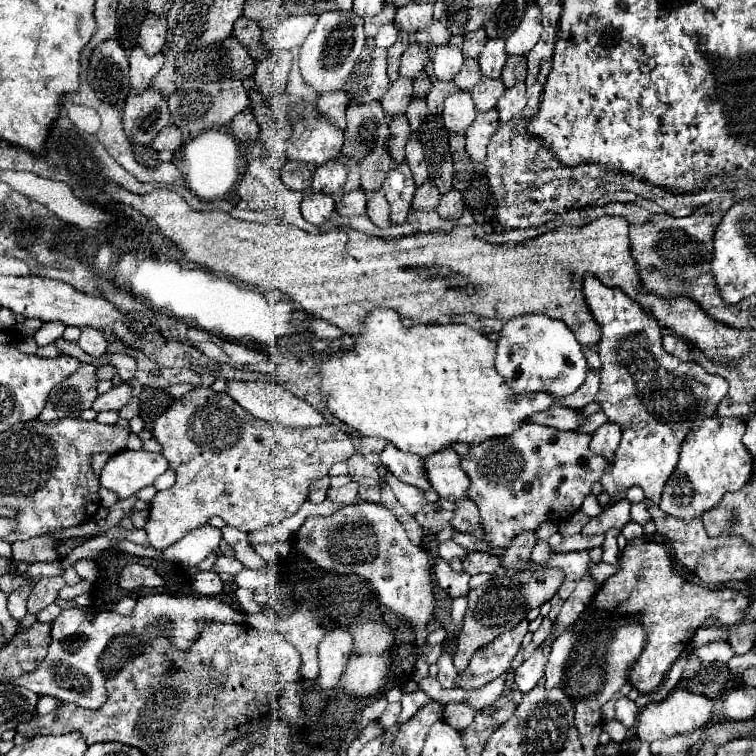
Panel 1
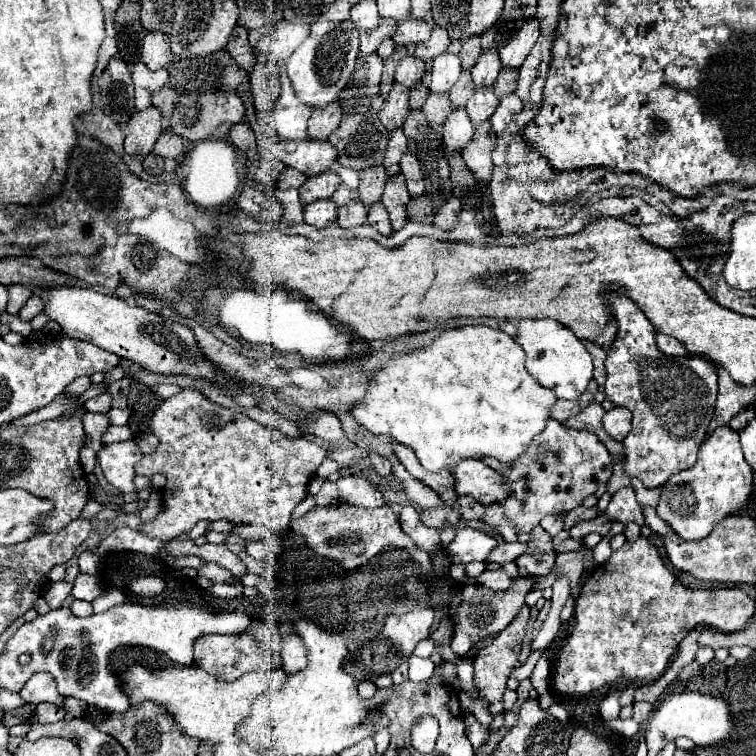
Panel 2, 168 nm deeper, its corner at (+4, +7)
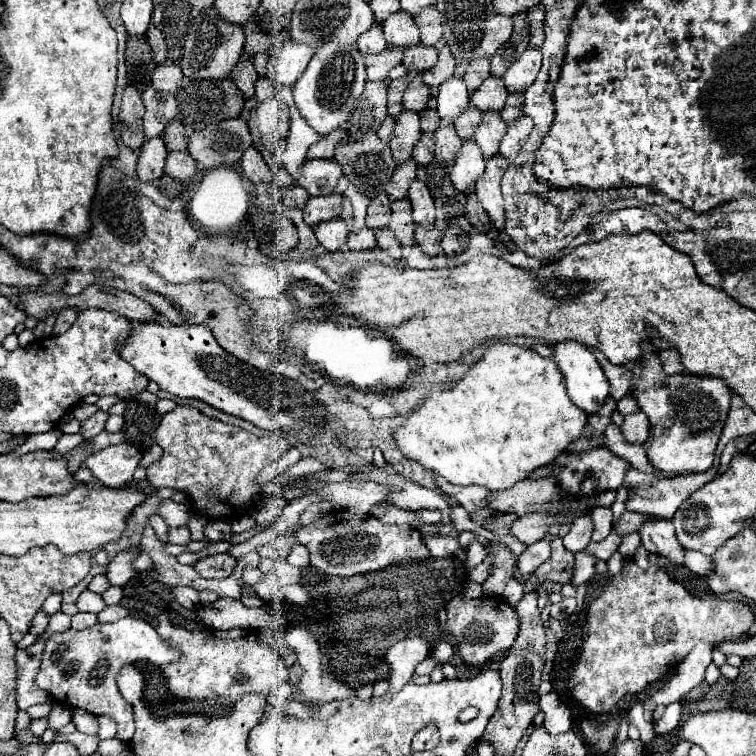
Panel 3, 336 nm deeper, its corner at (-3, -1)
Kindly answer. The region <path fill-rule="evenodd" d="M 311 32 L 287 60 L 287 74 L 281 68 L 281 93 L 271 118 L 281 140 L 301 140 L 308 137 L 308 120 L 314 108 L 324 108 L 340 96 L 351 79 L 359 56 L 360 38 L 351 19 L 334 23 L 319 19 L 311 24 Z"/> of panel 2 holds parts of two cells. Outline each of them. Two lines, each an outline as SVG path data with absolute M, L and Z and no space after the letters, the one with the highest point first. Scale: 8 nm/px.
M319 19L311 24L311 32L287 60L287 74L295 95L302 103L314 108L324 108L340 96L351 79L359 56L360 38L357 26L351 19L334 23Z
M281 68L281 93L275 103L271 118L277 126L281 140L301 140L308 137L308 120L313 112L312 107L302 103L295 95L285 68Z

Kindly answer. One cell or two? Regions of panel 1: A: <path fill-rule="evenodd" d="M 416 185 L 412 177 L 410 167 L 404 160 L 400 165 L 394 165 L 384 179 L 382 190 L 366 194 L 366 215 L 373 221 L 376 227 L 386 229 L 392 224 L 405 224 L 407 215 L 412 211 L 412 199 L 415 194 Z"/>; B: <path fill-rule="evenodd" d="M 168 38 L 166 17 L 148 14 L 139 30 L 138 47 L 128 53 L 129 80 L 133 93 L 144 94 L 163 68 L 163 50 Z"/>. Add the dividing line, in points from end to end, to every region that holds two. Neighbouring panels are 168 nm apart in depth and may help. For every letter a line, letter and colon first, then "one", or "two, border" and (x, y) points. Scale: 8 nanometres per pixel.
A: two, border (382, 190), (389, 206), (389, 220), (392, 223)
B: two, border (138, 46), (150, 57), (161, 53)

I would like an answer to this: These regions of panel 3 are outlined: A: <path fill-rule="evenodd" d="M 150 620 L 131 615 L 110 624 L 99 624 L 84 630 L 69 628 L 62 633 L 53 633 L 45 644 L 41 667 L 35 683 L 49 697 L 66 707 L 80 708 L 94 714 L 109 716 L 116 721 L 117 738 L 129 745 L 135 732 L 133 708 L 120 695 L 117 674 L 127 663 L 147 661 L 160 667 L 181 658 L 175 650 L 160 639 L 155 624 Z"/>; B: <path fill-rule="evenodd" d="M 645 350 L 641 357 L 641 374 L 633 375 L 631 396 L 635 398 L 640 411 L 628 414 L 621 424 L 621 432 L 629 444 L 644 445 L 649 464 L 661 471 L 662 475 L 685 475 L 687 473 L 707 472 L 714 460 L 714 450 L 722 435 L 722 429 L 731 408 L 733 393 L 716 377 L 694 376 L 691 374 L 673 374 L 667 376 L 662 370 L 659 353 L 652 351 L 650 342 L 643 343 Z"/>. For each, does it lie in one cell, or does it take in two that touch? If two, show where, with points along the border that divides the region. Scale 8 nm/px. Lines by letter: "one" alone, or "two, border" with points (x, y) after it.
A: one
B: two, border (640, 411), (646, 416), (649, 428), (644, 444)

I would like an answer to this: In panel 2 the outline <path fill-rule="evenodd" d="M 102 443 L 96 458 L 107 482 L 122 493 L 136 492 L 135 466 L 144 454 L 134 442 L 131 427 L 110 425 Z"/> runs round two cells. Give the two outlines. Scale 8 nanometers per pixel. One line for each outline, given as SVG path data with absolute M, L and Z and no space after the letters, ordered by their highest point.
M110 425L109 429L103 434L102 443L118 443L125 442L126 440L134 440L134 433L129 425L126 426L115 426Z
M134 440L103 444L96 458L101 465L102 473L111 486L122 493L136 492L134 478L135 466L142 460L141 452Z

